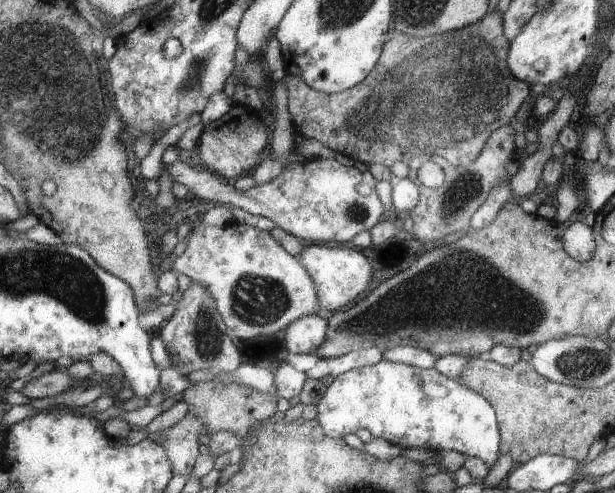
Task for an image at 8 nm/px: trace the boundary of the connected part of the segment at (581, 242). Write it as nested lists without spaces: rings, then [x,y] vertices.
[[[575,221],[563,230],[562,248],[575,261],[587,261],[595,251],[593,229],[582,222]]]

